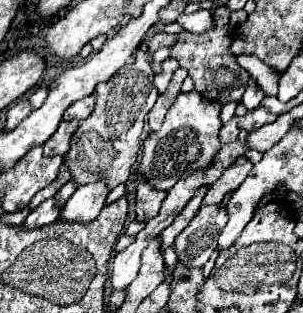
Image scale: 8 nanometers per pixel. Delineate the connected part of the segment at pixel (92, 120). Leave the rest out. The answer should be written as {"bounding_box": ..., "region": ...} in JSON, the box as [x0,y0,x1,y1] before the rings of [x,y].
{"bounding_box":[64,47,158,189],"region":[[[140,47],[134,53],[134,63],[120,67],[108,81],[98,83],[94,91],[96,107],[92,115],[80,123],[70,141],[70,151],[64,155],[64,165],[70,169],[76,185],[104,181],[106,187],[114,189],[116,185],[126,183],[138,157],[144,119],[158,99],[158,89],[152,79],[152,55],[146,47]]]}

